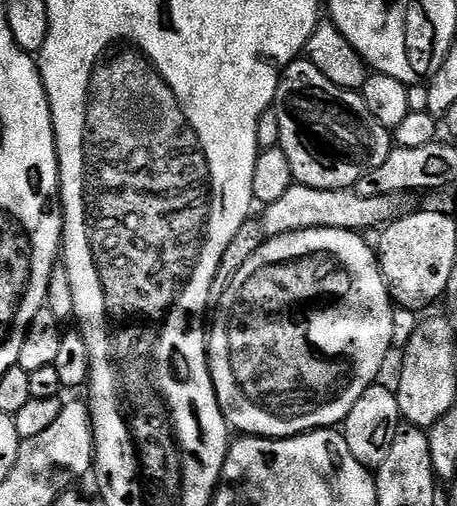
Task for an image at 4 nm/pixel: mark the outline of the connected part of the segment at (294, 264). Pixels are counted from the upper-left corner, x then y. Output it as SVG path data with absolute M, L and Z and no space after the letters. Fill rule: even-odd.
M307 228L302 231L287 232L287 273L271 273L271 287L267 289L255 289L255 305L249 307L245 305L245 299L243 299L243 293L251 291L251 289L245 289L247 283L263 269L269 269L271 265L267 261L263 261L259 257L259 253L254 250L249 253L245 259L245 264L236 272L232 272L230 281L225 287L225 292L222 293L220 299L215 303L215 314L221 318L221 321L225 323L225 335L227 335L227 357L229 357L229 371L231 371L231 377L239 389L239 393L249 401L253 403L259 411L271 415L273 419L269 417L263 417L259 421L259 427L253 427L253 437L260 437L263 439L291 439L294 435L304 435L306 431L320 431L322 429L333 429L338 425L344 424L346 417L351 413L351 409L355 409L355 401L359 401L359 397L363 397L363 393L371 386L374 386L378 382L377 374L385 367L385 358L389 355L389 346L393 343L393 311L395 312L395 304L389 297L389 285L385 282L384 277L381 275L381 265L375 254L374 248L368 247L367 244L361 240L362 236L356 231L345 231L343 228ZM245 309L253 309L253 311L247 311L247 313L257 313L261 317L267 317L267 319L273 319L273 321L289 321L293 325L297 325L301 329L301 337L295 337L303 343L297 343L301 345L309 355L305 355L305 365L291 365L291 353L279 349L279 345L269 345L263 337L259 339L255 335L255 331L251 331L253 327L241 327L237 325L237 315L239 313L245 313Z

